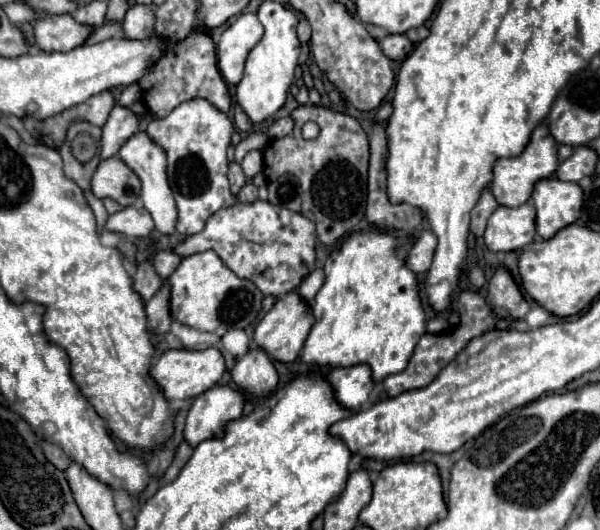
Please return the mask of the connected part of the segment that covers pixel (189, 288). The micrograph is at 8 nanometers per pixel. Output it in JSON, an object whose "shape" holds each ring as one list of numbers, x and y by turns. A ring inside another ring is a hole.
{"shape":[[213,251,185,257,169,277,169,283,173,319,217,335,223,335,231,327,245,329,251,325,257,319,263,301,263,293,253,285,253,281,237,277]]}

